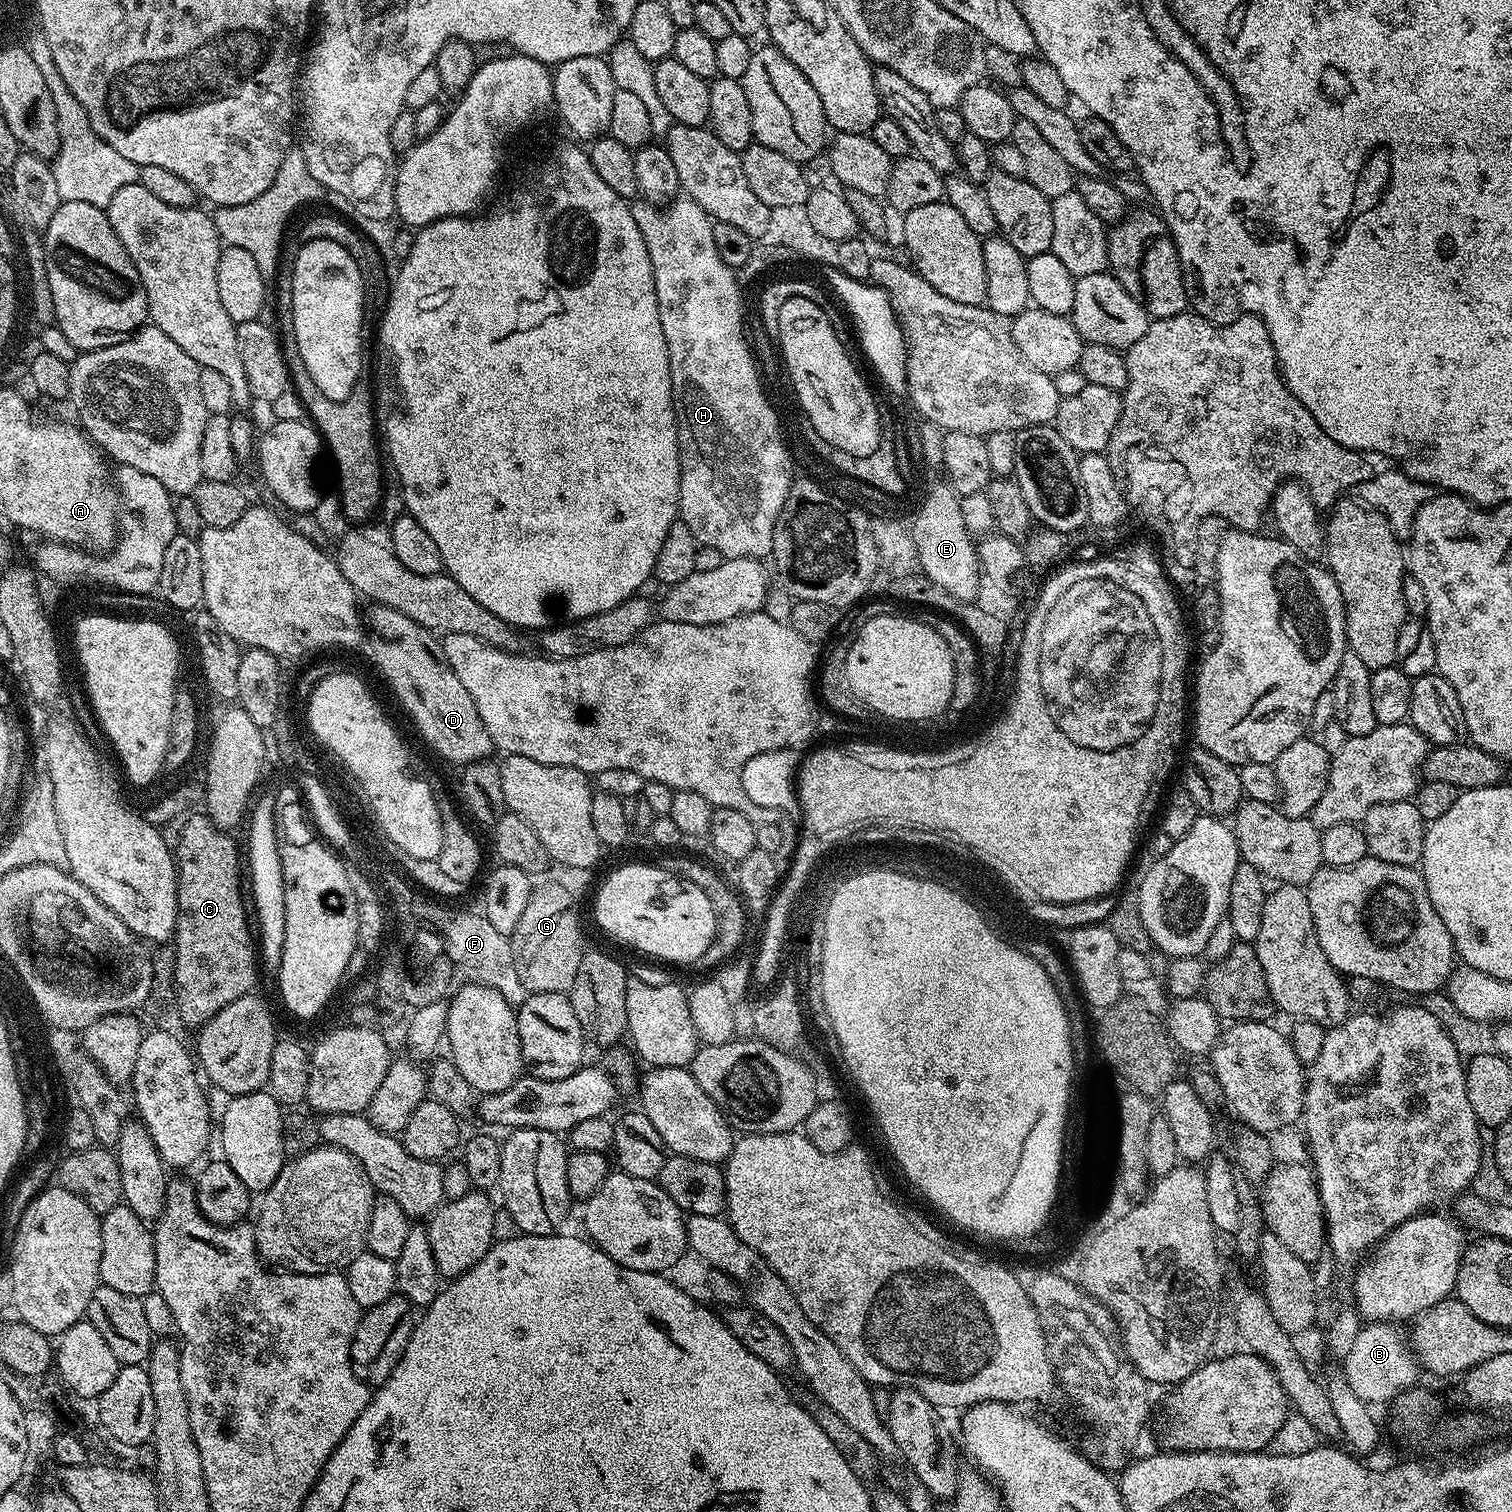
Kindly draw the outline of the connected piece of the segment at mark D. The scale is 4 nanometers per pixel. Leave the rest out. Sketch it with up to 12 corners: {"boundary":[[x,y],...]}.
{"boundary":[[364,616],[370,654],[425,742],[457,766],[494,750],[433,635]]}

